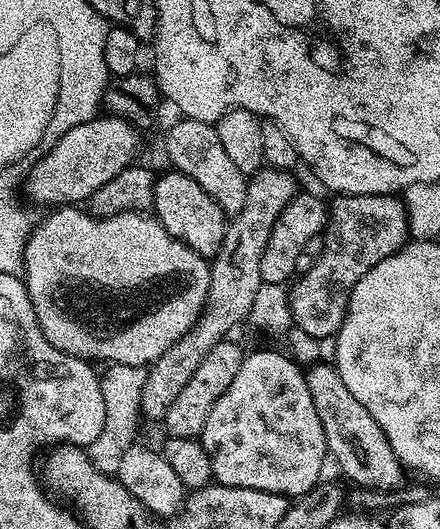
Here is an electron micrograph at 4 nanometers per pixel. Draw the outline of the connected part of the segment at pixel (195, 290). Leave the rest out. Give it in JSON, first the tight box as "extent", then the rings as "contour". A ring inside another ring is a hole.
{"extent":[22,204,212,368],"contour":[[[69,204],[45,214],[48,215],[41,222],[39,219],[35,223],[33,232],[28,238],[28,243],[24,249],[22,277],[24,287],[28,289],[30,304],[34,304],[38,324],[46,338],[50,340],[50,344],[54,344],[56,348],[70,356],[83,358],[93,364],[104,362],[103,364],[116,363],[118,365],[136,365],[147,368],[152,365],[154,360],[158,360],[158,356],[162,356],[162,352],[166,352],[172,344],[182,340],[182,336],[186,336],[186,332],[190,332],[193,324],[200,319],[200,314],[204,310],[204,305],[208,299],[212,280],[212,268],[209,259],[204,258],[198,252],[194,252],[174,236],[170,236],[170,232],[166,232],[166,228],[162,228],[162,224],[151,213],[127,210],[121,214],[112,214],[108,218],[98,218],[87,209],[77,208],[75,205]]]}

